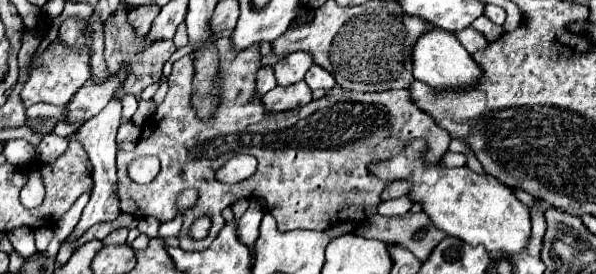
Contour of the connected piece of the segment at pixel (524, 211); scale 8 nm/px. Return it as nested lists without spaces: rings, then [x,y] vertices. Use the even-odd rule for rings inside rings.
[[[415,139],[397,157],[377,161],[371,165],[371,173],[381,181],[409,181],[409,199],[421,203],[437,229],[457,237],[469,245],[485,245],[489,251],[519,253],[525,249],[531,235],[529,209],[515,197],[513,189],[497,181],[495,177],[481,175],[469,167],[449,169],[441,161],[429,163],[425,159],[427,143]]]

